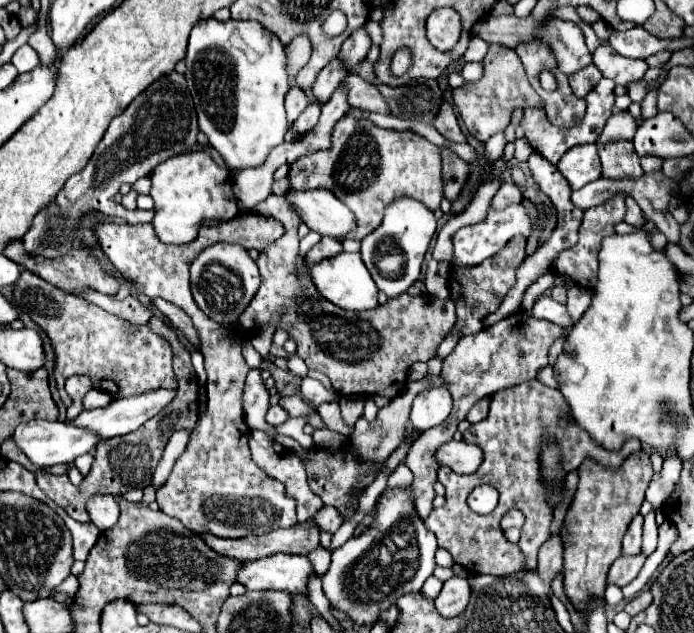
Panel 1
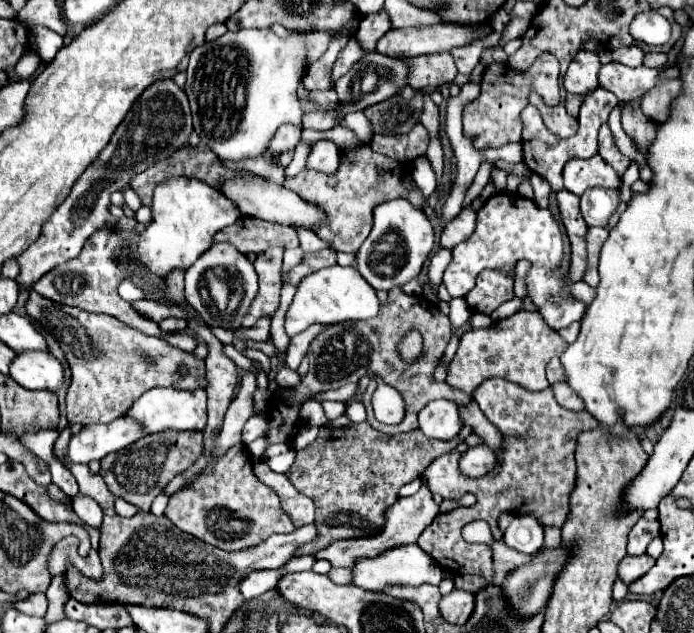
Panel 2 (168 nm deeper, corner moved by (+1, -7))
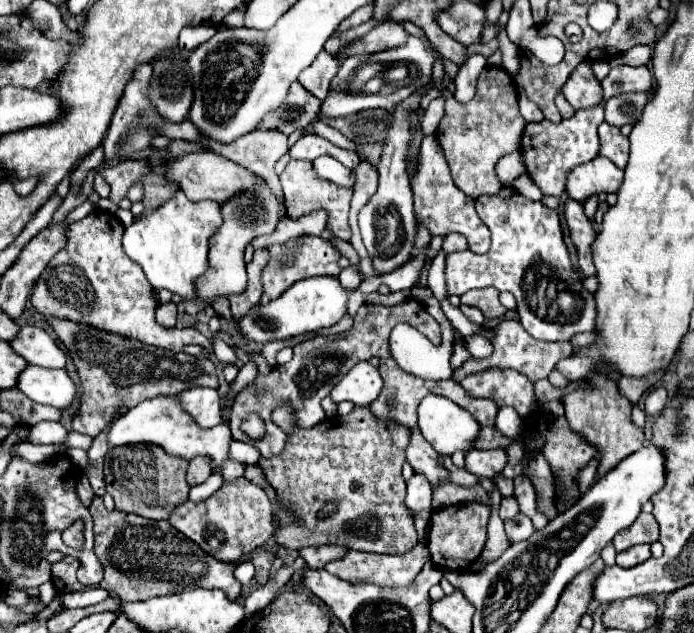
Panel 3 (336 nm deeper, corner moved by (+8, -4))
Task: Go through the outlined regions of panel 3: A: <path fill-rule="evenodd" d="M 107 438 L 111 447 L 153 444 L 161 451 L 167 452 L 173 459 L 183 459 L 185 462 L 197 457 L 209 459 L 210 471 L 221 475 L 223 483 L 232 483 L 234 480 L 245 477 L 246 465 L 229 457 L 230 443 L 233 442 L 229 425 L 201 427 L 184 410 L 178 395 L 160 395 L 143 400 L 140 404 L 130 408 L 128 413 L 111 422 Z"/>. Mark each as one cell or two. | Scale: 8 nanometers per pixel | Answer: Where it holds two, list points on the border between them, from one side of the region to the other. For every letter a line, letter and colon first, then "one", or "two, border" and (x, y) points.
A: one

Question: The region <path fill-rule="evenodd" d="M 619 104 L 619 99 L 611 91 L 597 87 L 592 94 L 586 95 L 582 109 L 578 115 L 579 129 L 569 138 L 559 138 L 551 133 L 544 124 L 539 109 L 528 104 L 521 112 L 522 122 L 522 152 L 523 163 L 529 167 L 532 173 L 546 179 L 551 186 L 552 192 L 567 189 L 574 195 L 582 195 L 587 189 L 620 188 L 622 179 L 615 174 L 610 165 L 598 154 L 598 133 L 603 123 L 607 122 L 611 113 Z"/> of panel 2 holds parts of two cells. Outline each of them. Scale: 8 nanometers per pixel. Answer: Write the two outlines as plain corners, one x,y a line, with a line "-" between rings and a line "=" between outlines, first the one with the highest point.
601,86
597,87
592,94
586,95
583,101
582,109
578,115
579,129
569,138
559,138
551,133
544,124
539,109
534,105
528,104
521,112
522,122
522,152
523,163
529,167
532,173
546,179
551,186
552,192
559,192
564,189
562,180
562,171
565,163
570,159
581,158
589,159
598,154
598,133
603,123
607,122
609,113
611,113
619,104
619,99
611,91
603,90
=
599,156
589,159
574,158
565,163
562,171
564,189
574,195
582,195
587,189
620,188
622,179
615,174
610,165

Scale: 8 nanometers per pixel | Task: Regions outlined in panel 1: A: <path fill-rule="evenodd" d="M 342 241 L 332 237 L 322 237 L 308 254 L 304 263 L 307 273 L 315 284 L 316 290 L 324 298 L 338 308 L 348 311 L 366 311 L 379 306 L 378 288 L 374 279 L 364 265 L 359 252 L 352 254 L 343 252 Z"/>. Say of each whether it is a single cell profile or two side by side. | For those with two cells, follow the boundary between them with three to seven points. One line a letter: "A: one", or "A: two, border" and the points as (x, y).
A: two, border (342, 250), (340, 253), (322, 259), (307, 268)

